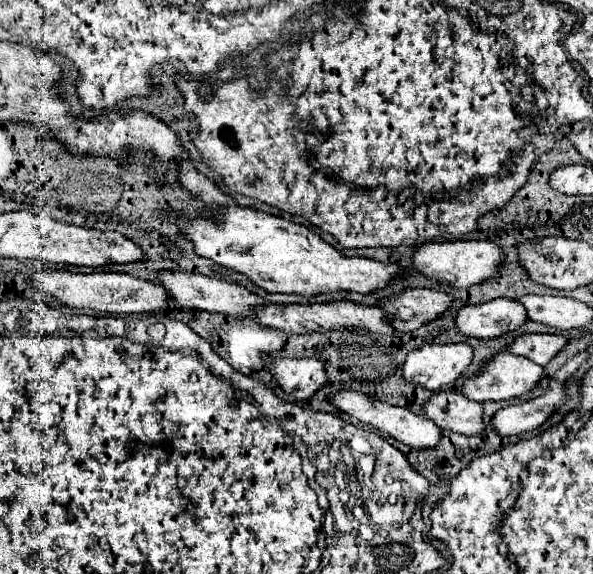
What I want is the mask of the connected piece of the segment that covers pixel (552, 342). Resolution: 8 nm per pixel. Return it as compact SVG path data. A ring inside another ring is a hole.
M518 335L514 337L514 341L506 347L510 353L514 355L522 355L530 361L534 361L536 365L546 365L566 343L566 337L558 337L558 335Z

